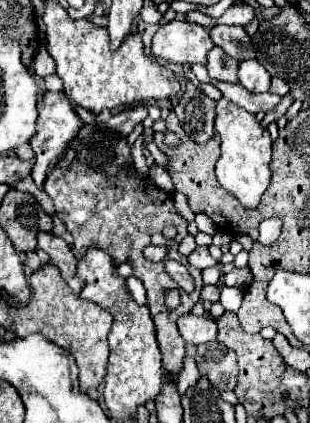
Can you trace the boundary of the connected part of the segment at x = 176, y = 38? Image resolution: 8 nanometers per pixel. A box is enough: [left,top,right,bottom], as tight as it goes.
[151,20,213,64]

